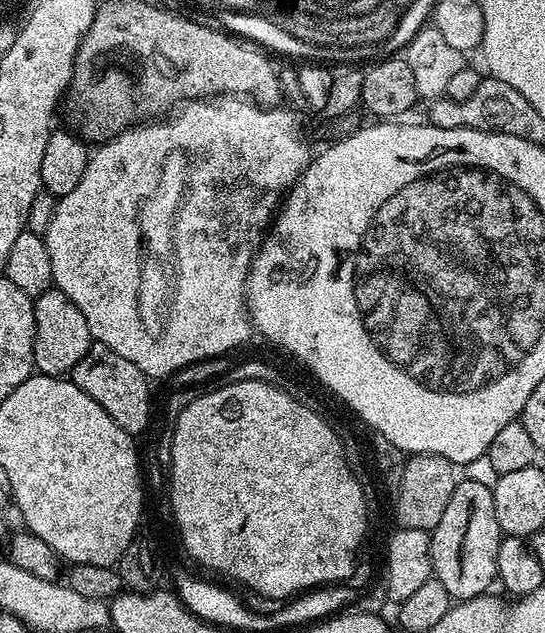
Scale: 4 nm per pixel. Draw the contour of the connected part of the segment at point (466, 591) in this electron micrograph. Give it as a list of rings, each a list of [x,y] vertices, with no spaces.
[[[467,480],[459,481],[440,524],[430,536],[430,568],[433,577],[444,584],[451,599],[465,600],[487,593],[498,577],[496,556],[504,535],[496,520],[493,489]]]

